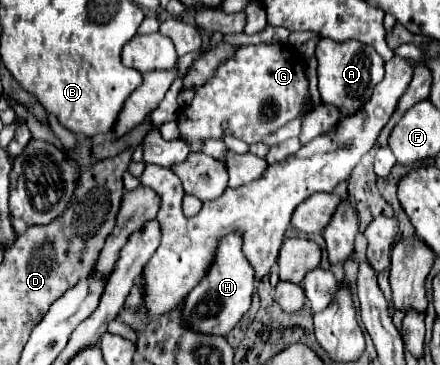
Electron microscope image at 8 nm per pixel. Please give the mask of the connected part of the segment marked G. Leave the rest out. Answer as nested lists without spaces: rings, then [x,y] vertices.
[[[246,45],[228,63],[222,63],[216,75],[196,91],[192,103],[178,113],[180,137],[188,141],[194,153],[200,151],[202,139],[218,139],[224,131],[252,145],[296,119],[306,97],[308,79],[304,75],[304,61],[290,45]]]

